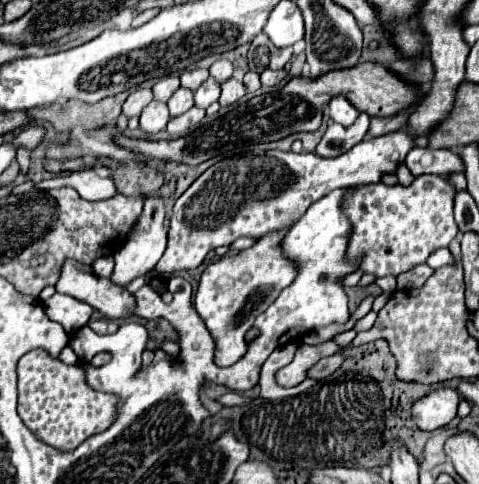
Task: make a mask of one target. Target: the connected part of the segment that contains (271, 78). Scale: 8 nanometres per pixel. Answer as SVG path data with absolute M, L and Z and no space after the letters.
M264 69L260 77L262 77L262 85L264 85L264 87L274 87L274 85L278 85L278 83L286 77L286 71L284 71L284 69L280 69L280 71Z

